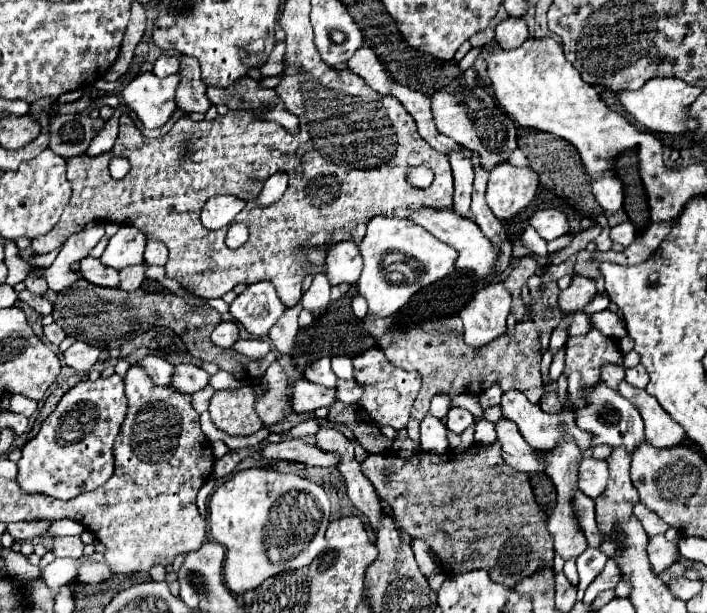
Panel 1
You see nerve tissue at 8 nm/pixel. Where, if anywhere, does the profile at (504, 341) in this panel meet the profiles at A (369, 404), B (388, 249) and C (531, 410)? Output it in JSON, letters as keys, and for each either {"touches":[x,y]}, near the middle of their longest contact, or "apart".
{"A":{"touches":[406,370]},"B":{"touches":[382,316]},"C":{"touches":[523,393]}}

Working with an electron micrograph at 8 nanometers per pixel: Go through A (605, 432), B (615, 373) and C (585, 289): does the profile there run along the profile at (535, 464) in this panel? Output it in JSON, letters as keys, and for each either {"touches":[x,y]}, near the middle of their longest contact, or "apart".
{"A":"apart","B":"apart","C":"apart"}

